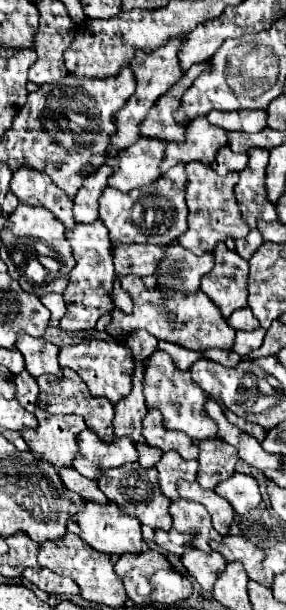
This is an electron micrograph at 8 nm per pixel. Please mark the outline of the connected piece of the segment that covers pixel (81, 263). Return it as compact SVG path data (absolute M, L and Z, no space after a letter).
M95 220L95 224L77 224L75 228L69 228L65 232L65 238L69 240L75 256L75 268L69 272L69 284L63 292L67 312L61 318L63 330L93 330L97 320L103 314L109 314L113 310L109 292L113 288L113 256L111 256L111 242L107 236L107 228L103 228L101 220Z

